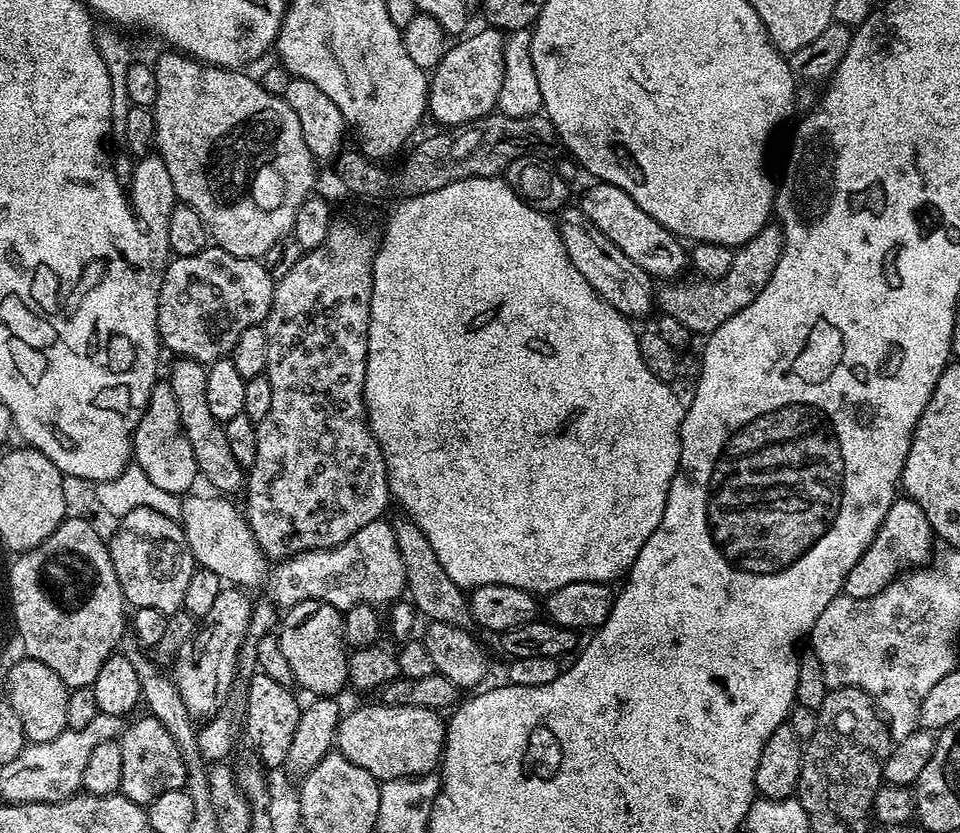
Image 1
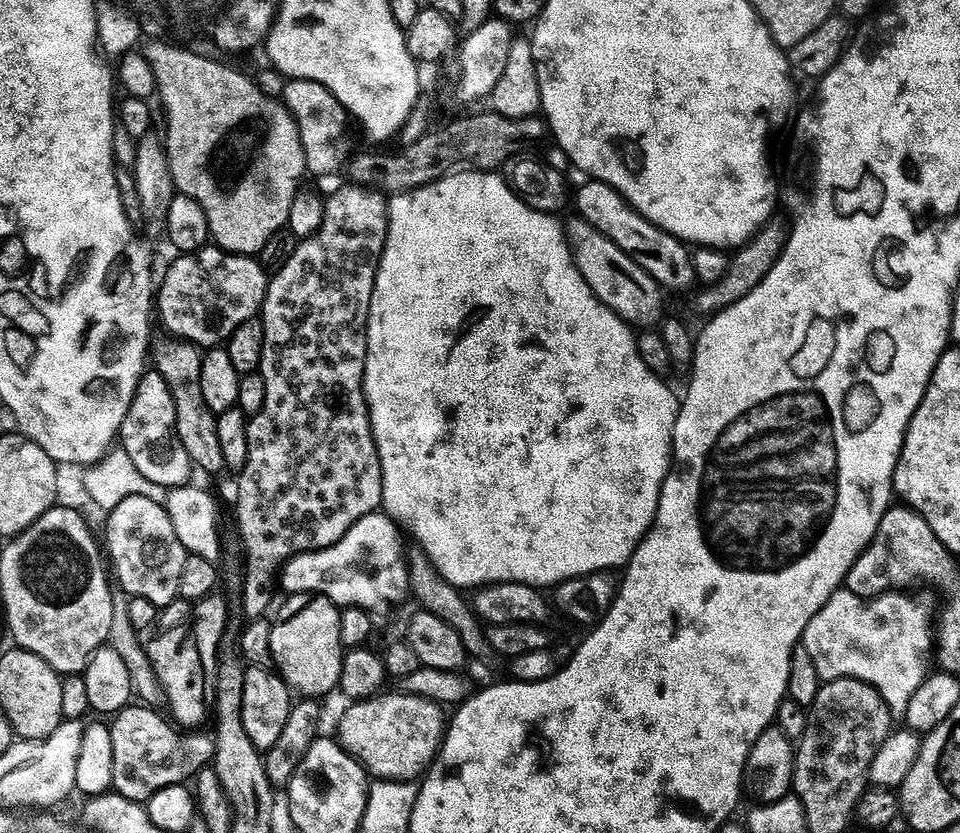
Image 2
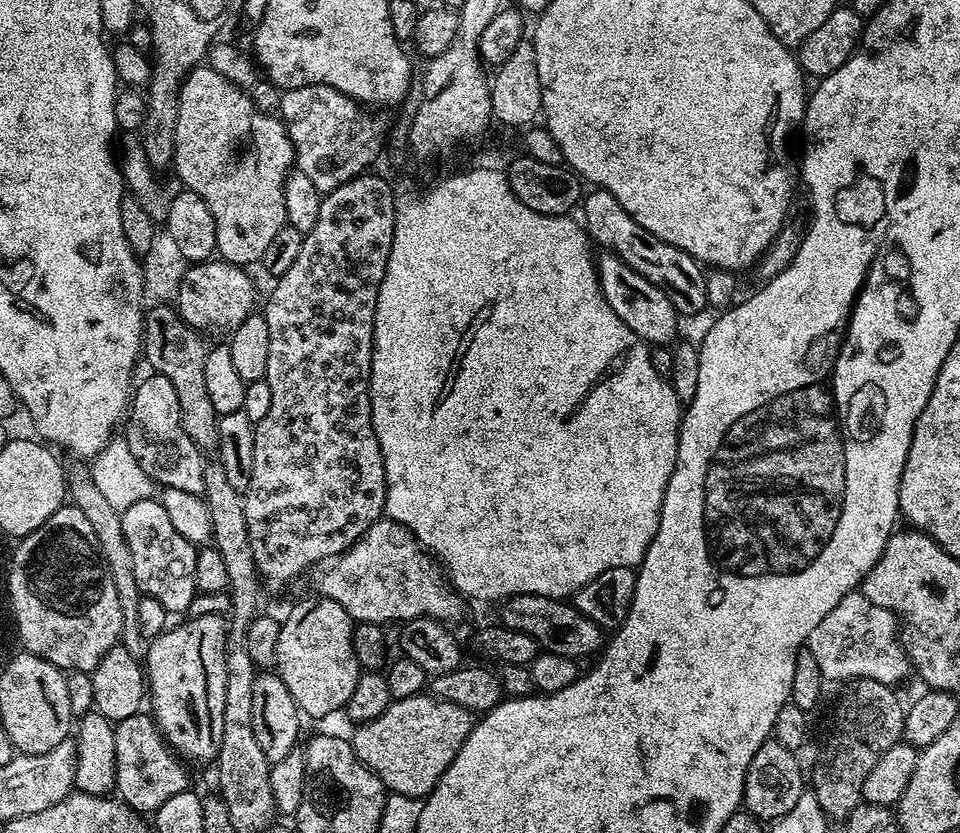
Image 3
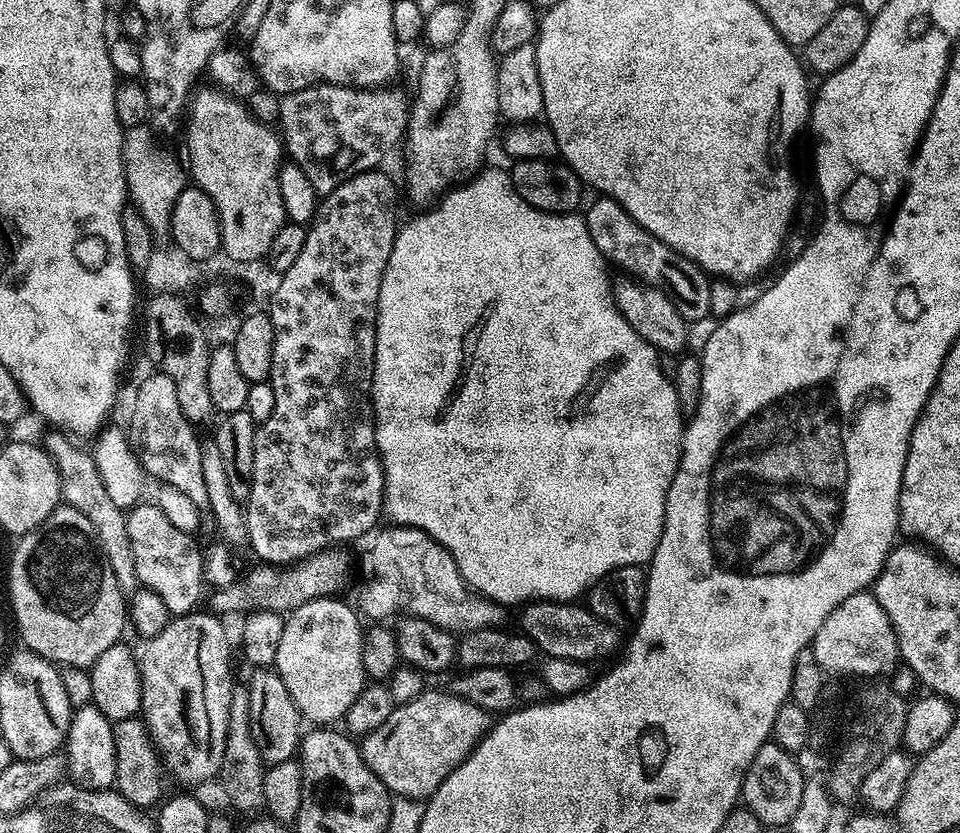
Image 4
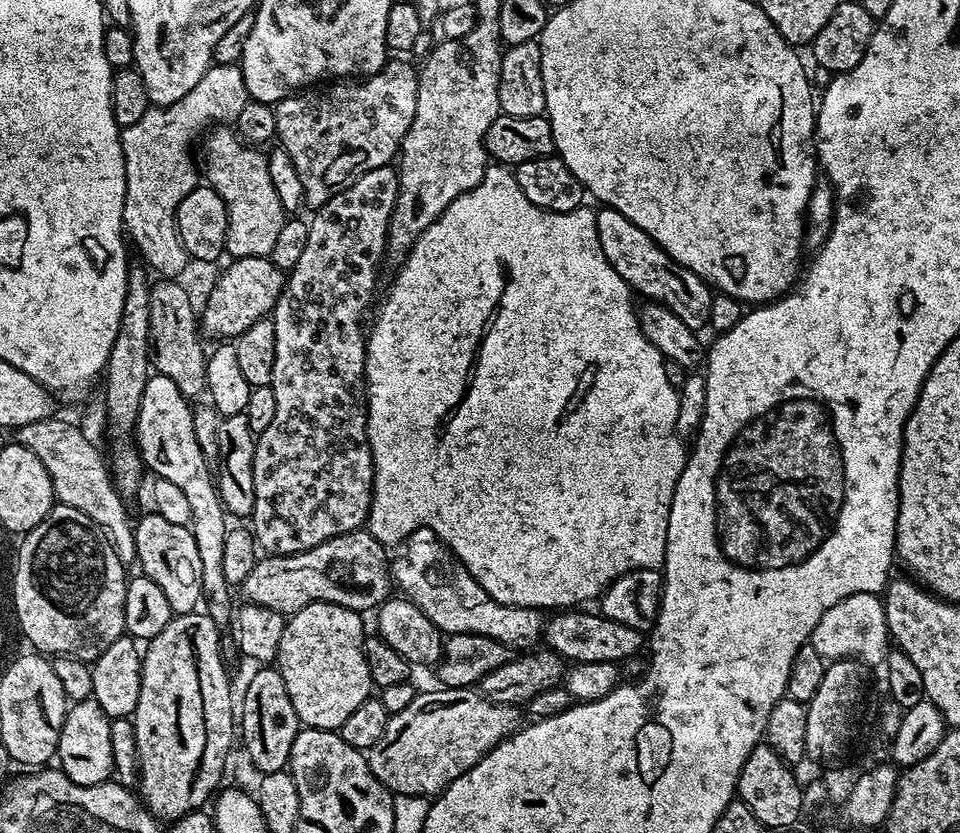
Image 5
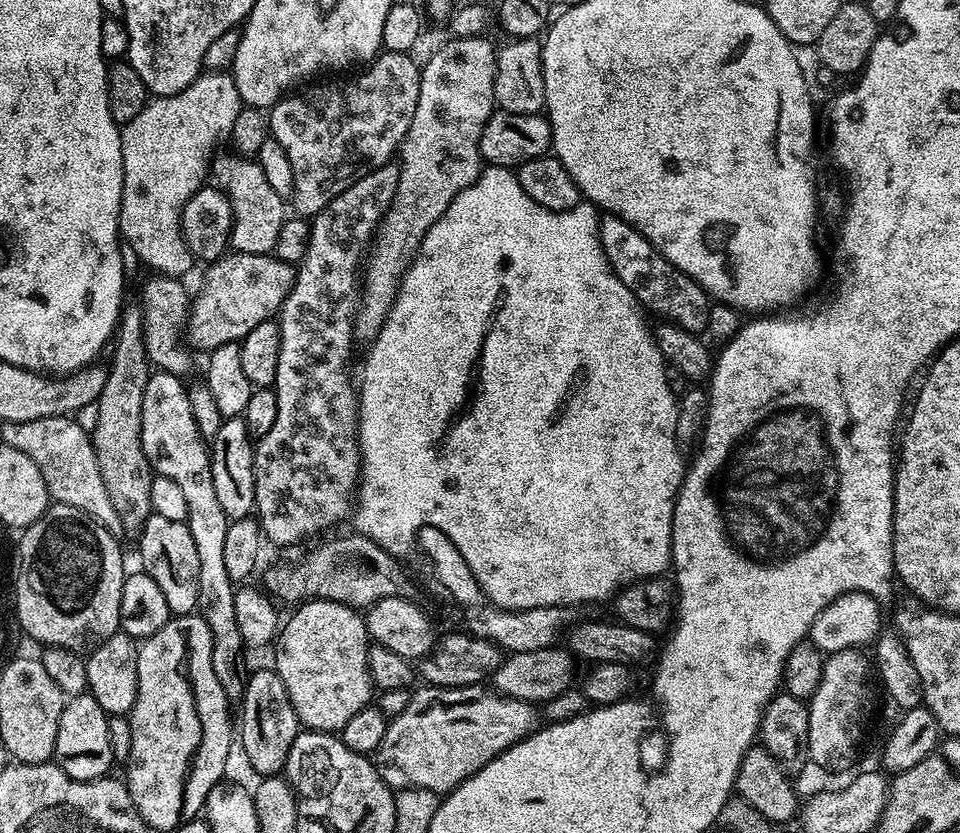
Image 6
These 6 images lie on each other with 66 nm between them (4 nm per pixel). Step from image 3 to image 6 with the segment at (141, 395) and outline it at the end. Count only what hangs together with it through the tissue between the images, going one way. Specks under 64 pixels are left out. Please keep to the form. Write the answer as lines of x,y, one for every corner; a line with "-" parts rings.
153,371
146,382
142,401
142,450
152,463
153,473
170,478
182,489
188,511
187,526
198,550
198,612
210,626
214,674
222,682
222,690
229,701
239,701
244,694
245,677
240,676
240,652
245,651
238,622
234,622
234,594
236,588
230,574
226,574
224,543
230,523
214,494
214,478
210,463
210,448
195,424
185,381
179,376

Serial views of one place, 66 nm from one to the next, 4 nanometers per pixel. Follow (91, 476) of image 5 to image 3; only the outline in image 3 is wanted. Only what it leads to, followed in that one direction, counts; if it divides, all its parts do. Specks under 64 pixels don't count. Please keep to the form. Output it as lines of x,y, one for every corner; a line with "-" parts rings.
78,476
70,482
70,496
74,498
75,507
83,510
83,513
90,518
90,524
94,526
96,540
99,543
100,552
104,561
107,562
111,577
114,578
115,590
118,593
119,608
123,614
123,635
140,636
138,626
138,602
141,598
140,587
134,579
133,563
131,561
130,548
126,544
125,534
122,532
120,512
113,509
108,499
102,496
100,490
95,486
94,481
89,477

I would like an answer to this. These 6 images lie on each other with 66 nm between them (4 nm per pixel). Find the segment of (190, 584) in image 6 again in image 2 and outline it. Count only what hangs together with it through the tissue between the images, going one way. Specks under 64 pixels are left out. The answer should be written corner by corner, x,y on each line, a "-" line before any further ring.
130,496
107,513
104,530
114,574
124,583
129,597
146,598
153,609
163,610
181,595
180,583
190,553
178,542
170,514
159,499

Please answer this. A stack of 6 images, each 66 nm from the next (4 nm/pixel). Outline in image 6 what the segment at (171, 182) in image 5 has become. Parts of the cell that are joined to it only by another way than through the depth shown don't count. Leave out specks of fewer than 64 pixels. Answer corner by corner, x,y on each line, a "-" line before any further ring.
206,72
178,94
149,99
143,110
121,129
123,190
119,233
133,252
159,275
182,278
195,266
195,256
181,232
180,216
189,198
203,187
214,150
223,139
231,137
234,121
243,107
237,84
229,73

